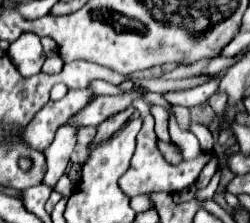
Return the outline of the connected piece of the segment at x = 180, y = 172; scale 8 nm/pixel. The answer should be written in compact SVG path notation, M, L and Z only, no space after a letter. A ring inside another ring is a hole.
M142 99L135 100L132 103L132 107L137 109L140 117L143 119L142 130L138 134L138 142L136 142L136 152L132 156L132 164L128 168L128 172L122 176L120 180L120 188L132 198L132 196L138 196L138 194L148 194L148 192L168 192L168 194L174 194L174 192L180 192L182 188L186 188L188 184L192 184L202 166L208 162L208 154L202 154L200 158L192 160L192 162L186 162L182 160L178 166L172 166L164 160L164 156L158 152L156 148L156 134L154 134L154 118L150 113L149 105Z

